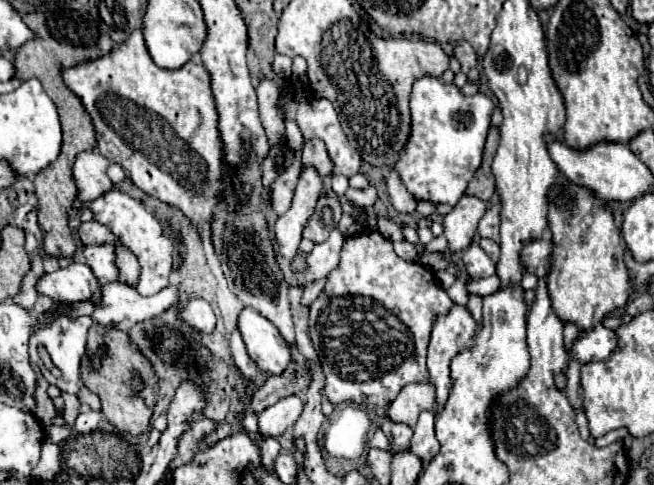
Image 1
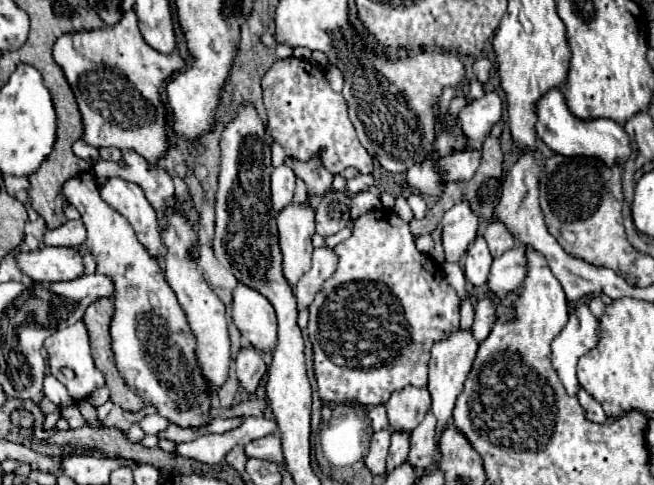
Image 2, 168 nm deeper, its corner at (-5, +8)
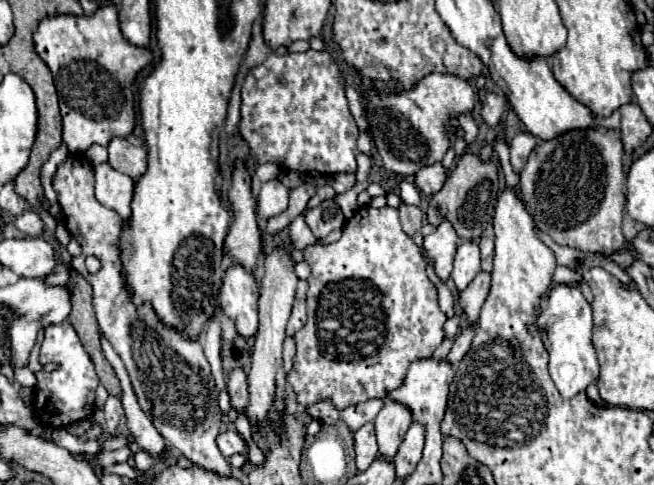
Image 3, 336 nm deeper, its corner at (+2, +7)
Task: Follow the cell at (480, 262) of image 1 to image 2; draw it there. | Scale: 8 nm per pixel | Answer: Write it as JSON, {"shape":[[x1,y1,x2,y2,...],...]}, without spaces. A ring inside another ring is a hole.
{"shape":[[477,237,469,249,467,249,467,255,465,255,465,277,471,285,479,287,479,285,485,285,487,283,487,275,489,275,489,267,491,267,491,253,489,253,489,247,487,247,487,241,483,237]]}

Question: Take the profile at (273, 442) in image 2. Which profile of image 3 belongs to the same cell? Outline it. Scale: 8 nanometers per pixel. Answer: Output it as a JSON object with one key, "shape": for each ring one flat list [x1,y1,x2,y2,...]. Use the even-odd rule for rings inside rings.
{"shape":[[236,432,218,434,216,442,218,442,220,452,222,452,226,458,230,458,230,456,234,456,234,454,246,454,246,442,244,442,242,436,236,434]]}

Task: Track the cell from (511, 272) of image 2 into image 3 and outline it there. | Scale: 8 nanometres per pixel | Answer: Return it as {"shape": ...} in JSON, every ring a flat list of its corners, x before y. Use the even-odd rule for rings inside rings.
{"shape":[[480,272,470,284,468,288,460,294,460,306,464,308,468,320,472,324,478,322,478,316,480,316,480,310,488,298,488,292,490,292,490,284,492,284,492,274,490,272]]}

